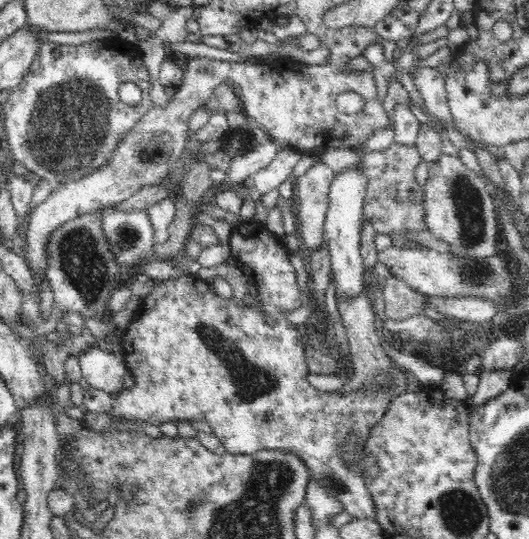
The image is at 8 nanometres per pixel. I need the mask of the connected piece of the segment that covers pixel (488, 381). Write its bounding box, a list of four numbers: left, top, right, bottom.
[466,369,512,414]

